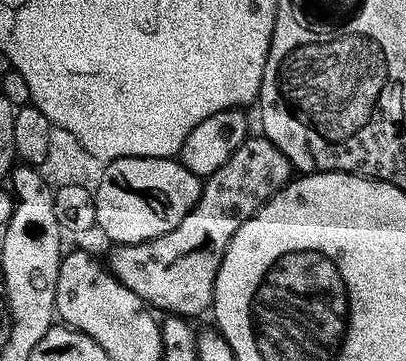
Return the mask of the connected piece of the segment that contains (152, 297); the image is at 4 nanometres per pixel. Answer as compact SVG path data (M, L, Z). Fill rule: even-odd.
M250 136L223 168L204 179L199 204L193 209L191 216L187 216L187 220L183 220L183 224L175 228L175 232L159 236L159 240L147 240L147 244L116 247L112 251L114 254L107 258L109 270L124 286L131 288L135 296L139 296L162 315L186 320L194 320L200 314L208 315L213 309L219 268L223 268L223 260L227 256L231 240L235 240L239 228L243 228L247 220L254 218L294 178L293 165L289 163L287 156L283 156L283 152L279 152L279 148L275 148L275 144L271 144L264 136Z

